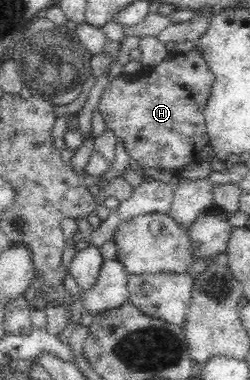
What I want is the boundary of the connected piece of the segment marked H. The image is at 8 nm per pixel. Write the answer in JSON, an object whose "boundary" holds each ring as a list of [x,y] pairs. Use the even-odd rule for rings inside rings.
{"boundary":[[[193,48],[171,61],[164,60],[150,69],[148,74],[136,73],[130,79],[123,79],[120,75],[105,89],[98,109],[107,121],[108,128],[115,131],[117,140],[125,144],[129,158],[139,164],[140,168],[163,168],[180,173],[182,168],[197,163],[200,152],[209,144],[204,111],[213,81],[214,75],[209,71],[200,51]]]}

